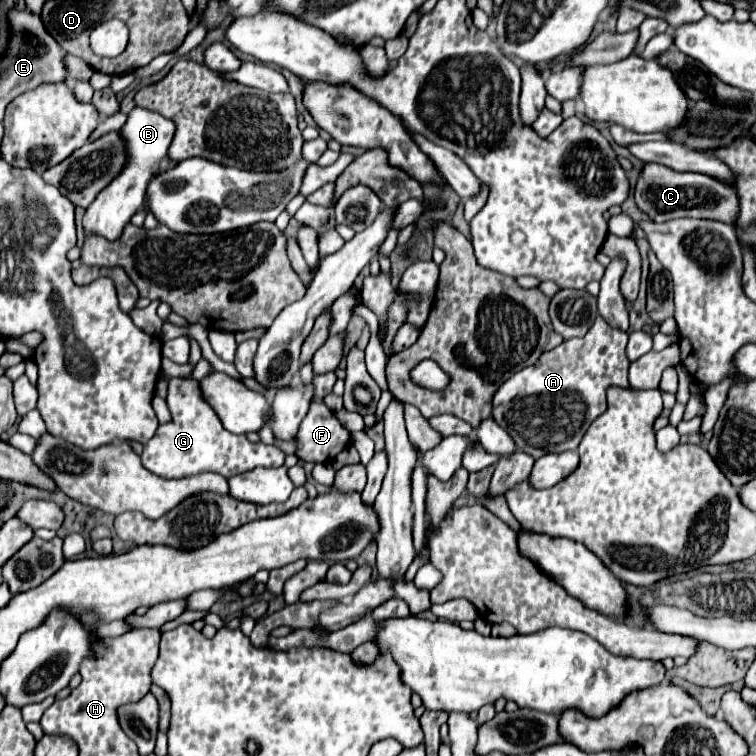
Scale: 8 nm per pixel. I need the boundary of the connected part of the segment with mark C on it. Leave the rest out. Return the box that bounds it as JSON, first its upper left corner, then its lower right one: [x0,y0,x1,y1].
[634,164,738,224]

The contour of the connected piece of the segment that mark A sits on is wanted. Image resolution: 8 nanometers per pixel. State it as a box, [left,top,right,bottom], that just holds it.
[492,316,630,458]

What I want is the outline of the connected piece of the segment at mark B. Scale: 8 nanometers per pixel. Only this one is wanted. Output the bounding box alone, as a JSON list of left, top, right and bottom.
[82,108,176,242]

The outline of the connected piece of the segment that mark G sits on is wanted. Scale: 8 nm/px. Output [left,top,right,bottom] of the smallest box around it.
[142,378,284,478]

